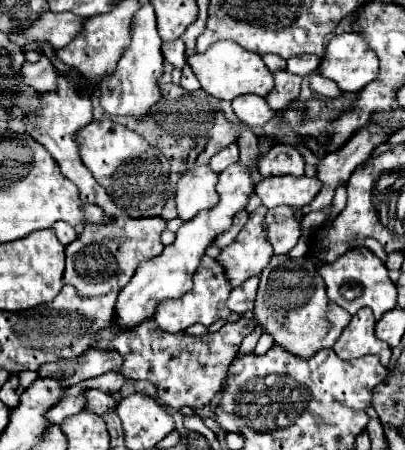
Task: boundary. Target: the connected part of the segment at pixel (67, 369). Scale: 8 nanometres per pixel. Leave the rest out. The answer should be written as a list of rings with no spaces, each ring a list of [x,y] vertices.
[[[99,348],[87,350],[83,356],[73,360],[57,360],[53,364],[45,364],[39,370],[39,376],[57,376],[63,378],[65,384],[73,386],[81,380],[101,376],[105,372],[121,368],[121,354],[119,352],[107,352]]]

